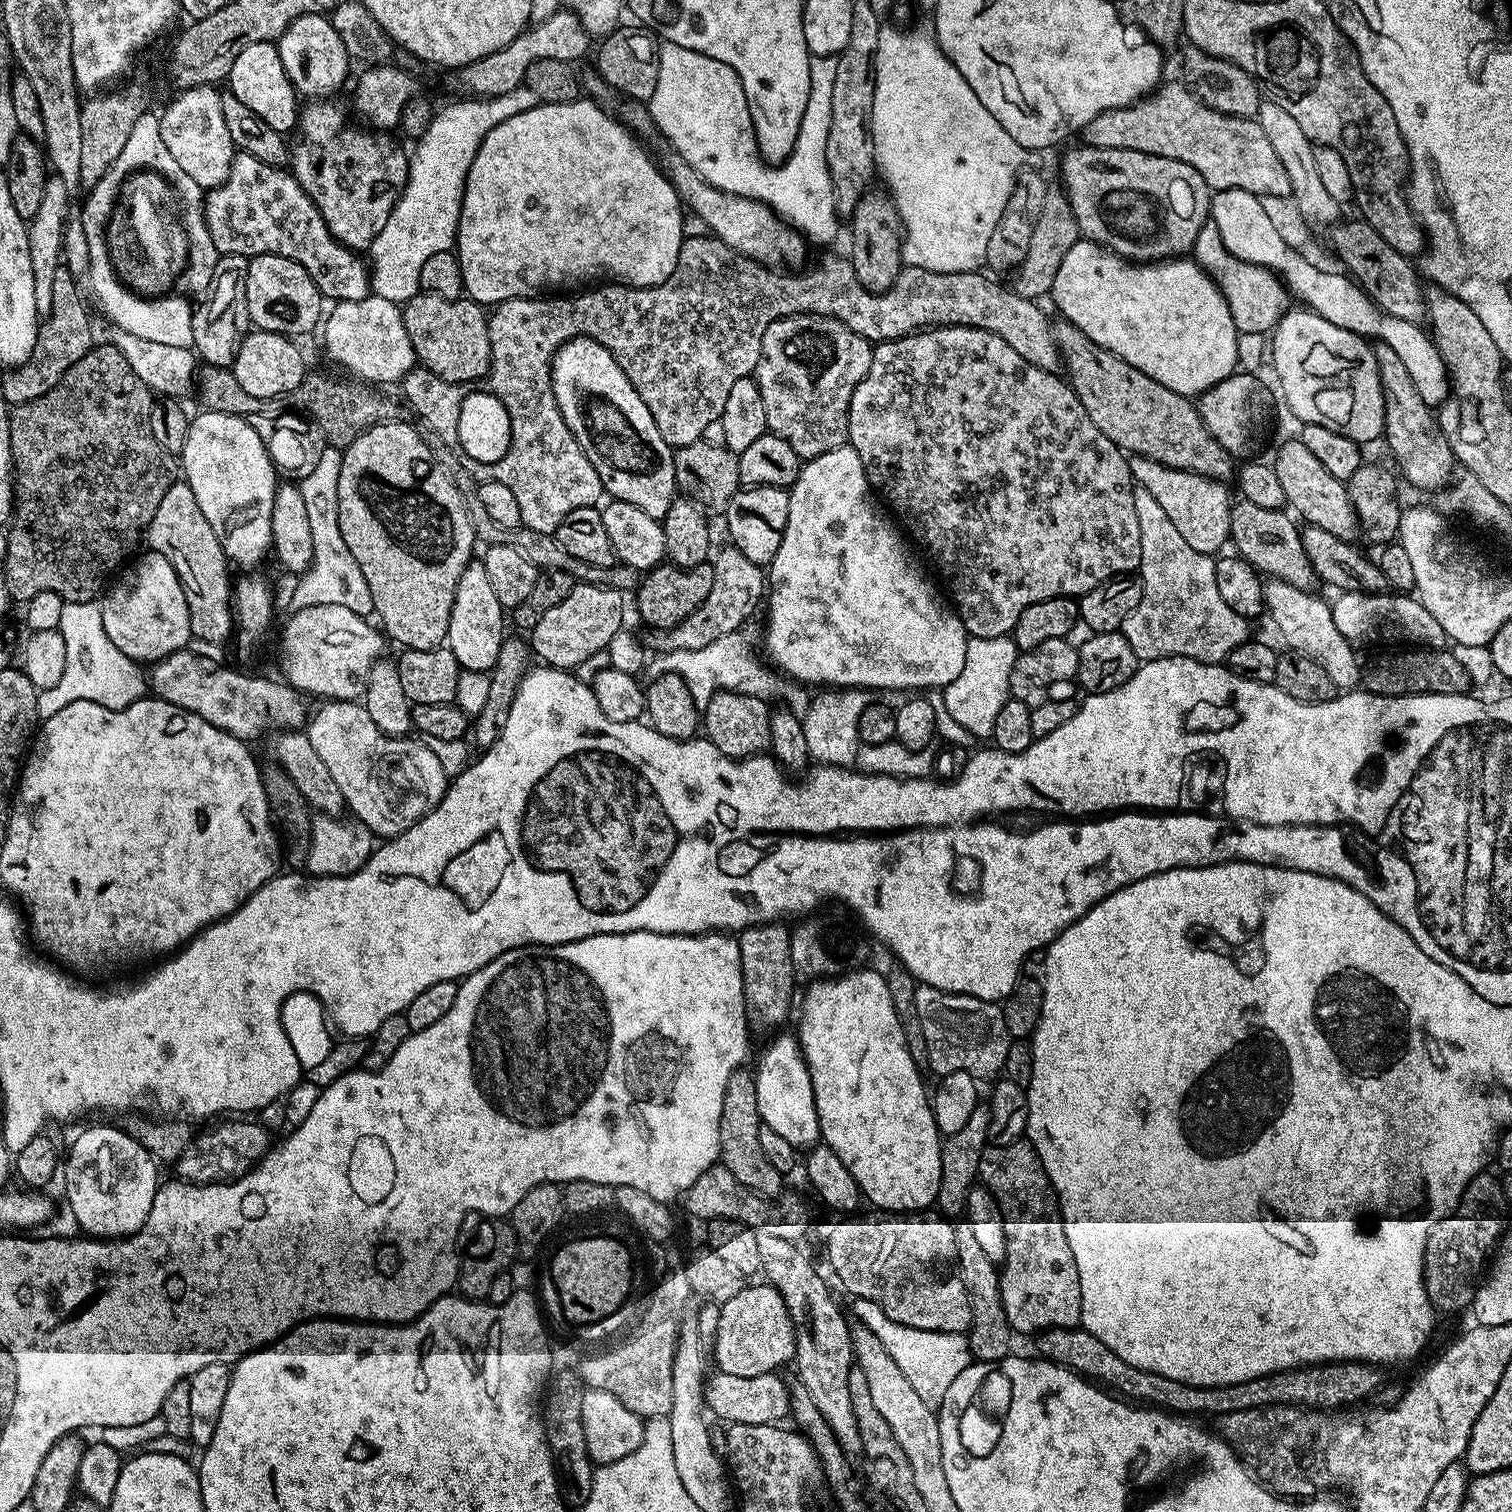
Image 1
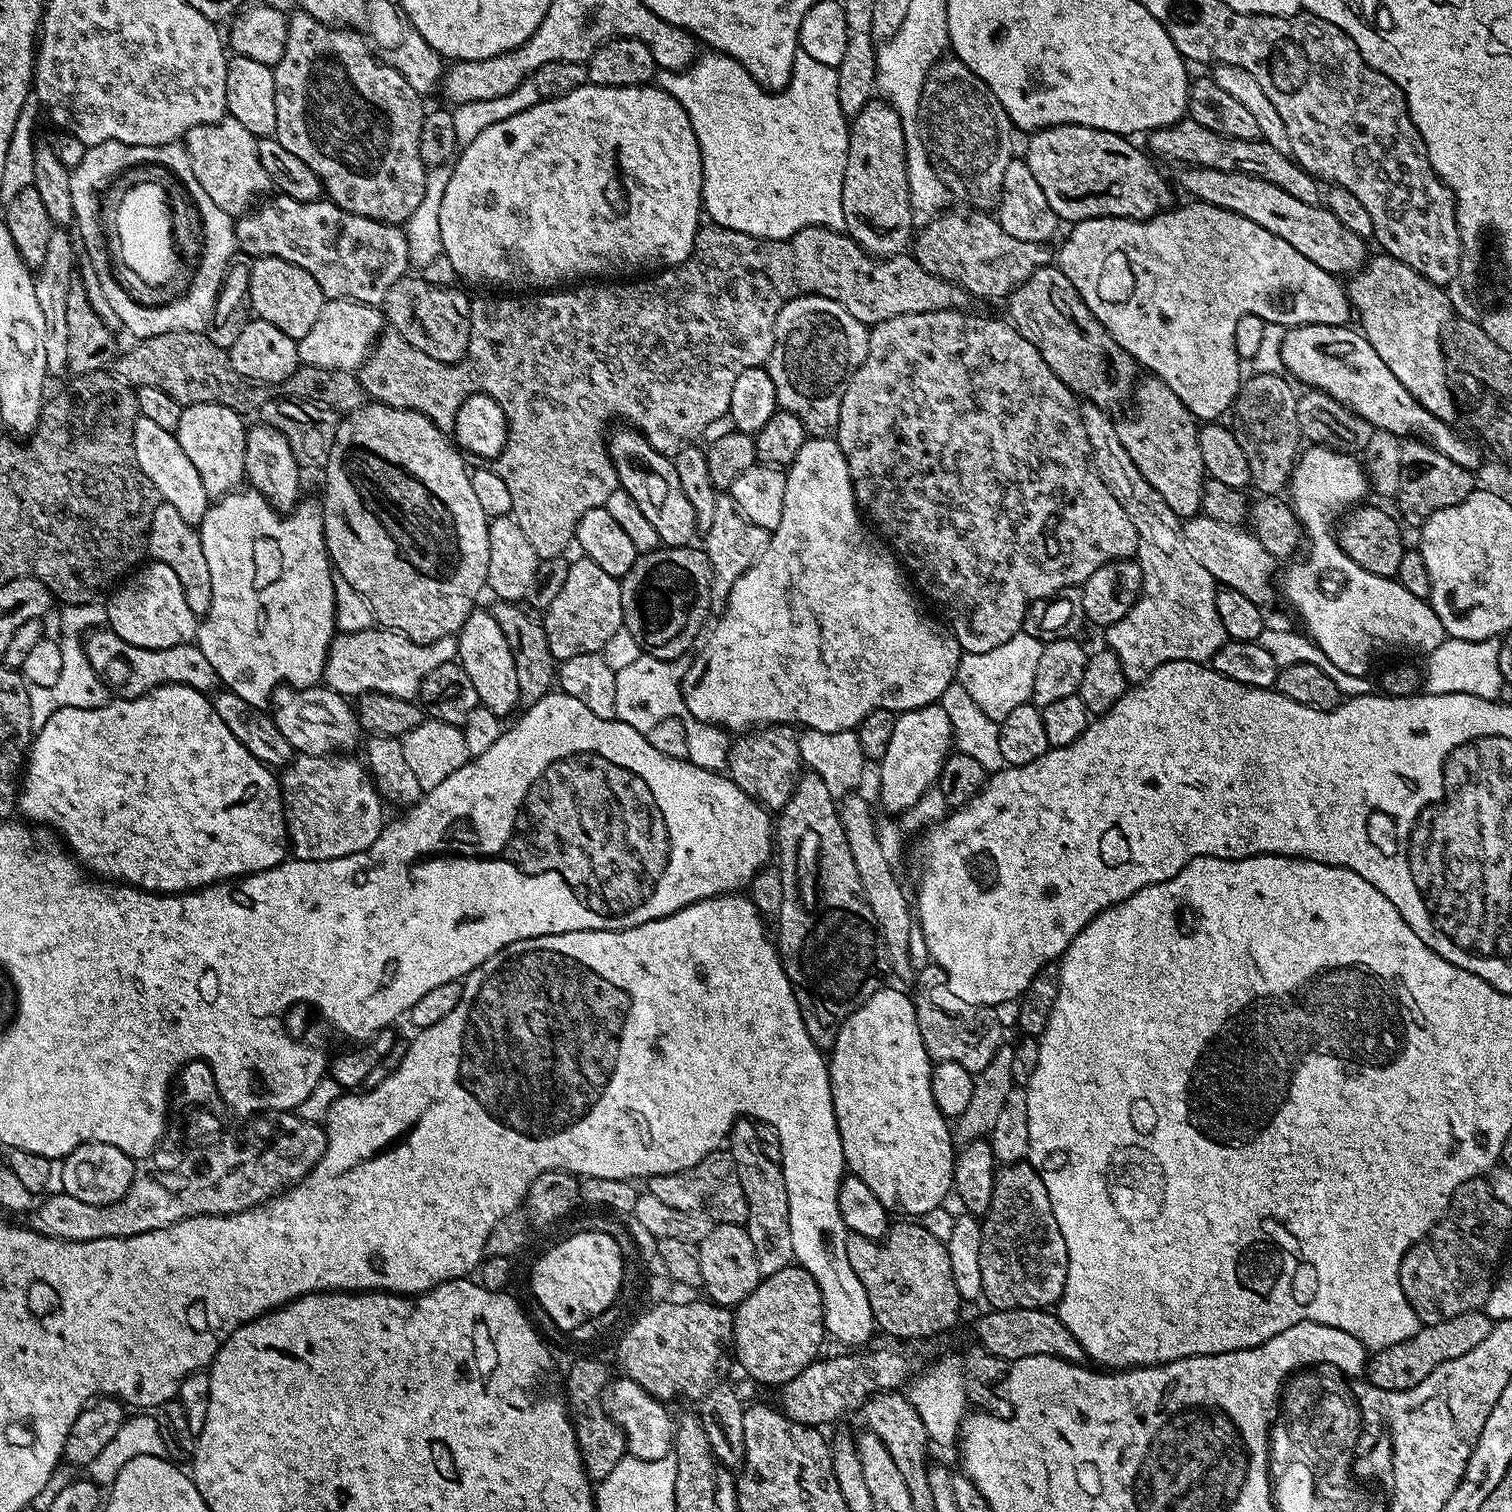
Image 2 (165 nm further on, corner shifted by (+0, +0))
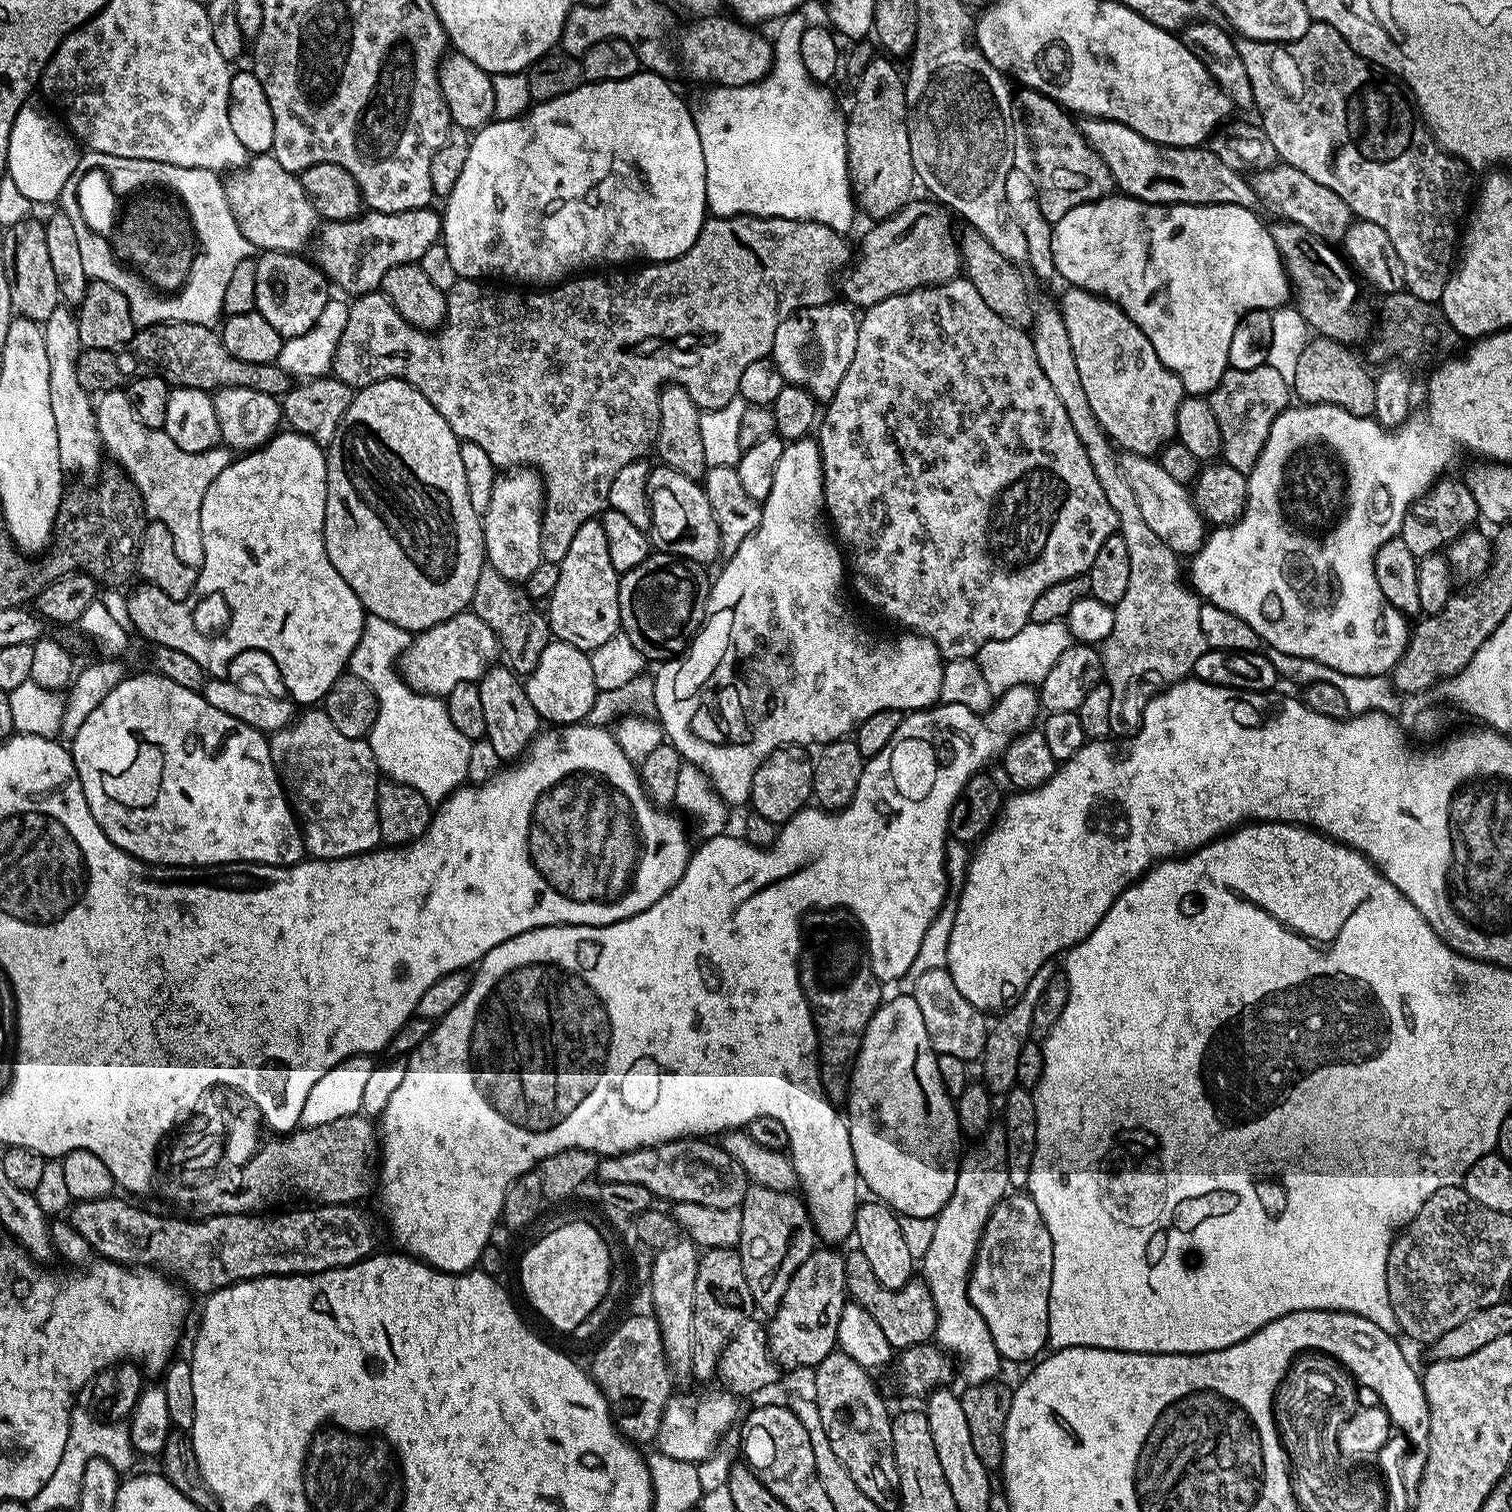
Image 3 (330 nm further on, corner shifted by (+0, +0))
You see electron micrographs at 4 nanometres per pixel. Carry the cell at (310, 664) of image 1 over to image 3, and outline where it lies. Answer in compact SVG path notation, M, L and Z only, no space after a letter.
M465 610L454 618L446 618L446 622L438 622L438 626L415 633L411 646L398 661L398 671L412 691L447 698L458 682L474 684L480 681L500 655L500 642L494 630L490 630L490 626L486 626L475 612Z

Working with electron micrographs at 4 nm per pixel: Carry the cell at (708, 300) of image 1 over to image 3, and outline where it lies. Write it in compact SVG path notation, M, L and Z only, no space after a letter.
M712 216L705 219L690 250L673 260L649 263L633 276L581 275L544 291L516 290L520 292L491 288L488 285L491 283L480 280L457 279L456 285L446 294L446 318L435 331L407 324L383 292L366 292L348 304L346 328L342 330L342 338L338 338L338 348L334 350L331 375L346 382L354 390L365 388L379 380L405 380L410 386L414 386L414 390L418 390L418 394L422 394L422 398L426 398L426 402L430 402L430 406L434 406L434 410L438 410L438 414L442 414L442 418L446 418L446 422L450 422L450 430L454 430L461 442L474 442L482 446L482 450L490 454L490 462L494 462L497 469L527 466L535 470L544 485L540 558L545 564L560 564L562 558L566 558L566 550L570 550L574 534L578 534L578 526L582 526L582 522L587 520L597 519L608 507L610 482L618 478L618 470L622 470L622 466L630 466L630 462L647 457L647 452L653 451L658 430L660 389L670 384L682 386L686 394L694 398L696 405L706 412L718 410L726 406L726 402L737 399L746 366L771 357L778 326L782 326L788 316L802 308L826 304L833 299L834 281L854 259L853 245L851 248L844 240L847 239L841 233L813 220L787 220L773 216Z

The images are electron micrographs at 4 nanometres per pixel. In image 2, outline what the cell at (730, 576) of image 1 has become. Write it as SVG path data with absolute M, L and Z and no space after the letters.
M731 494L717 495L714 518L703 533L704 541L702 541L704 553L710 558L710 566L712 567L713 613L719 614L724 611L734 582L738 582L740 575L764 553L769 535L765 528L754 526L754 522L750 522L736 509L736 503Z

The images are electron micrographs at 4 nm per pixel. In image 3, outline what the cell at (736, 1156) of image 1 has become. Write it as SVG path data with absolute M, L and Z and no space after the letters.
M752 1184L746 1190L746 1198L740 1204L742 1214L742 1234L738 1251L742 1258L742 1274L746 1274L746 1286L750 1286L752 1303L757 1309L761 1308L765 1314L775 1312L776 1307L782 1302L782 1294L786 1294L786 1286L790 1286L790 1278L810 1258L810 1254L818 1247L816 1227L812 1225L812 1217L807 1204L799 1195L770 1190L761 1184Z

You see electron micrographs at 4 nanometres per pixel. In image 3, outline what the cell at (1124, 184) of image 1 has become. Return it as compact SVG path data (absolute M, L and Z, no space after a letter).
M1021 87L1012 97L1014 122L1015 168L1034 182L1038 206L1049 222L1056 224L1062 214L1070 214L1074 206L1089 204L1111 196L1114 183L1106 162L1086 142L1077 121L1049 96Z

